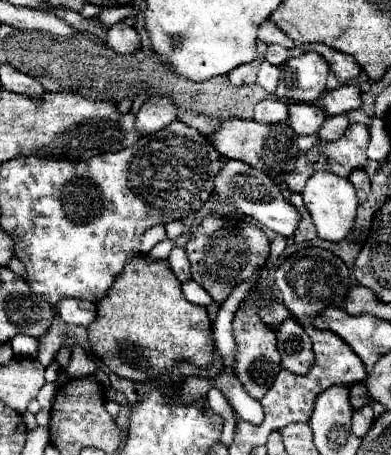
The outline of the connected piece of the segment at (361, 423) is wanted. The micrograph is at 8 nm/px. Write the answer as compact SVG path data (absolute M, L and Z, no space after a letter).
M370 406L354 410L354 414L352 414L352 432L362 438L368 432L368 428L372 426L372 422L374 422L374 412L372 412Z

